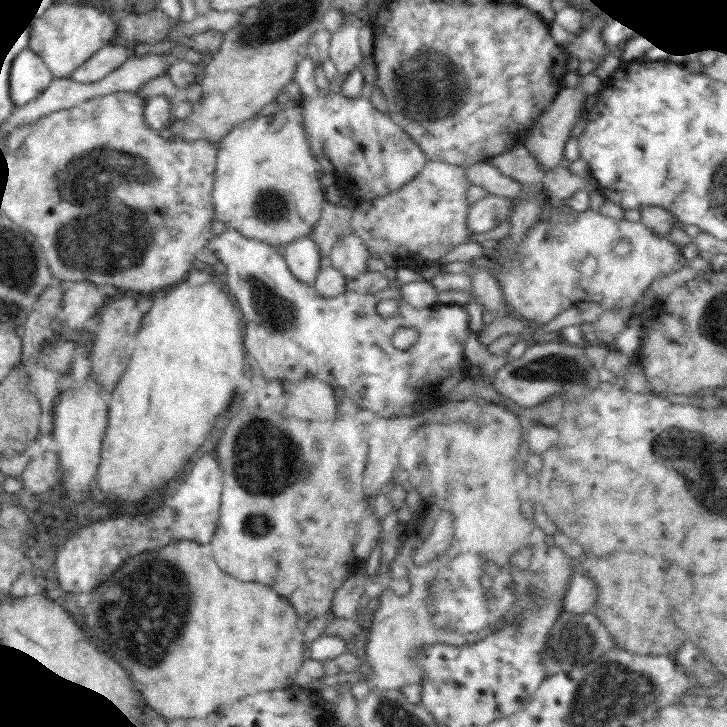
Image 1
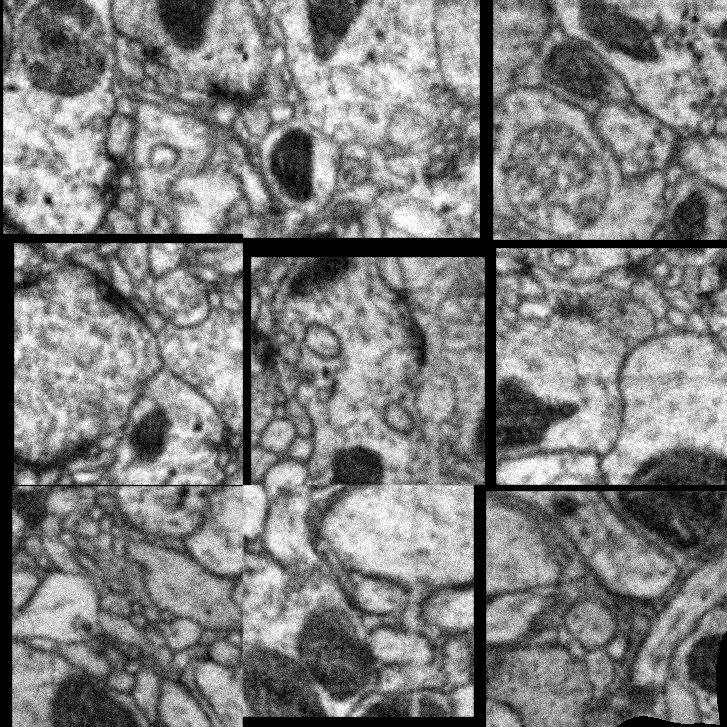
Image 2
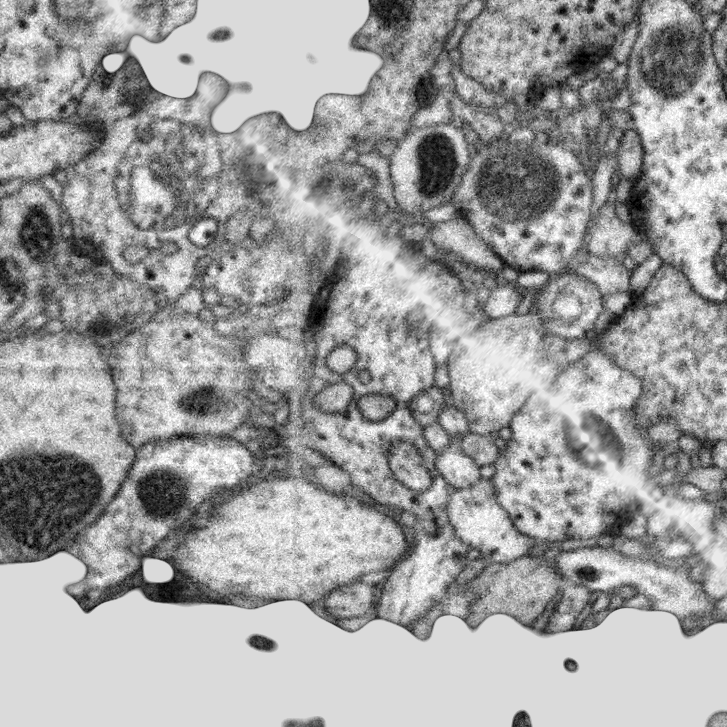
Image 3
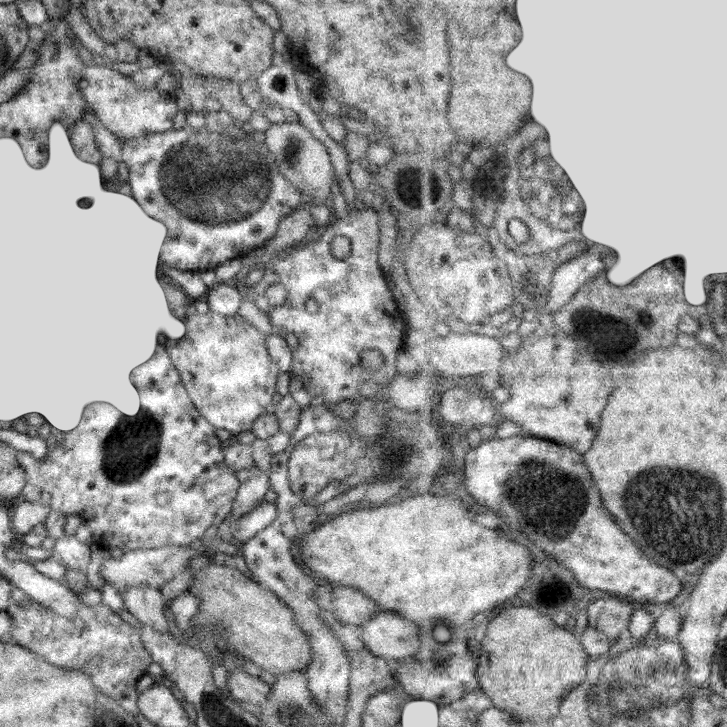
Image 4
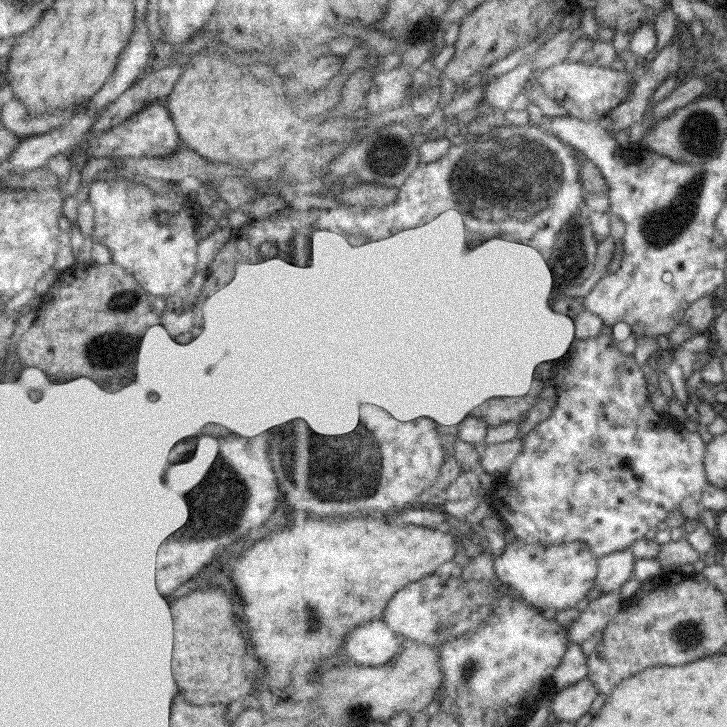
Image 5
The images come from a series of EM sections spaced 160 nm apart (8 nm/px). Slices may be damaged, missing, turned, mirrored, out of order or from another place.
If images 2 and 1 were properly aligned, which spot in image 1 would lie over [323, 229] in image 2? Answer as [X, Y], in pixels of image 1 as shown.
[497, 376]

